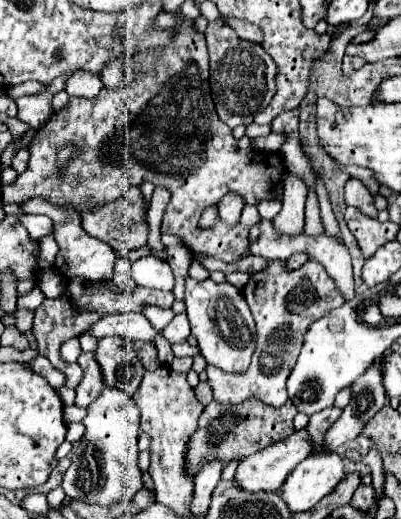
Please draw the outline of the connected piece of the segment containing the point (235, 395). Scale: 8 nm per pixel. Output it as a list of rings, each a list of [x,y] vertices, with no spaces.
[[[271,260],[263,272],[251,274],[247,286],[243,288],[243,294],[251,308],[259,334],[257,350],[253,354],[249,372],[245,372],[245,376],[233,376],[233,374],[223,374],[219,368],[207,366],[209,374],[207,382],[213,390],[213,400],[217,404],[241,404],[247,398],[259,398],[267,406],[277,408],[287,402],[285,380],[289,376],[289,368],[293,368],[293,360],[297,360],[295,358],[297,352],[301,350],[305,328],[309,328],[313,320],[325,316],[325,312],[331,312],[333,308],[341,306],[345,298],[335,288],[327,270],[315,260],[309,260],[299,270],[291,272],[285,270],[283,262]]]

